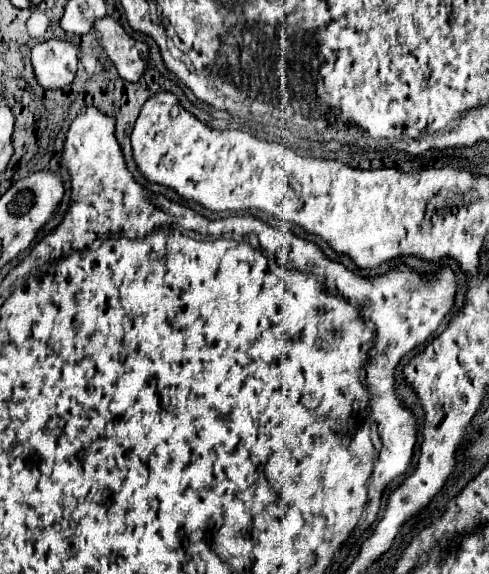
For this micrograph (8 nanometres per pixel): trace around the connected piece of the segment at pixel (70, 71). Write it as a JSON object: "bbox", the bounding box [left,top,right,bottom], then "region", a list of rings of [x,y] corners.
{"bbox":[32,38,80,88],"region":[[[46,38],[32,48],[32,66],[42,88],[66,88],[78,68],[80,46],[66,38]]]}

